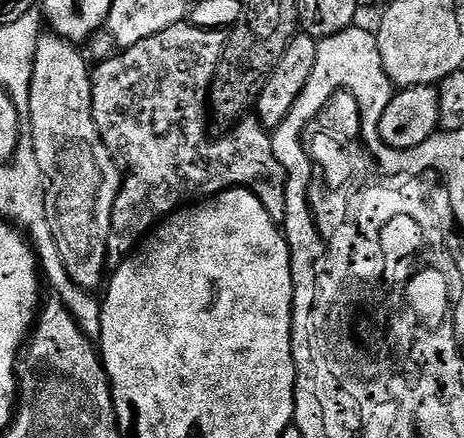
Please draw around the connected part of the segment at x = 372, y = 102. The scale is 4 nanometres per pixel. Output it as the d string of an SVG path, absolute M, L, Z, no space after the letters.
M353 24L348 30L342 30L341 33L319 42L317 64L313 64L313 76L309 76L309 84L305 84L301 96L297 98L297 104L293 104L289 116L275 133L279 138L291 138L291 142L295 142L295 134L303 138L307 122L314 123L326 109L327 103L339 91L350 91L356 98L360 106L362 134L366 138L375 139L375 130L381 124L381 116L389 104L393 87L381 64L381 52L377 48L375 34L362 30L359 24Z

